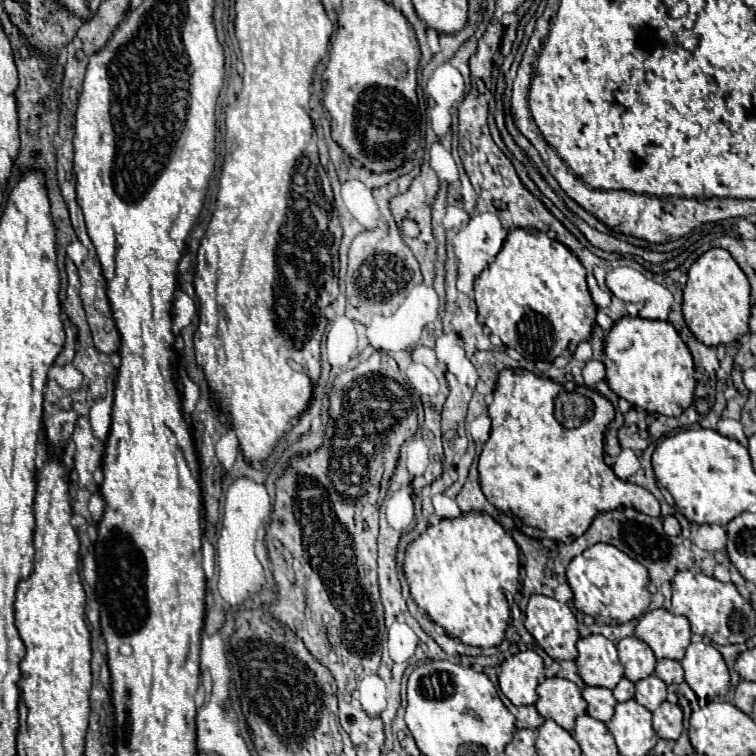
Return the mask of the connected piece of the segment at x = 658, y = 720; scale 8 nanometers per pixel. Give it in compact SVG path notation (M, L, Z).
M662 702L654 712L654 732L664 740L678 740L682 732L682 710L678 704Z

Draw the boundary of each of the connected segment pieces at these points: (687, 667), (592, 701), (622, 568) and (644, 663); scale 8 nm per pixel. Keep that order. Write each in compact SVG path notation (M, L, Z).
M692 642L682 658L684 680L694 690L698 700L712 702L724 698L730 688L728 666L722 654L712 646L700 642Z
M586 686L582 690L582 698L586 700L588 704L588 714L600 722L608 722L614 714L614 706L616 706L616 700L612 696L612 690L608 688L590 688Z
M610 544L590 546L580 556L576 556L566 568L566 580L574 592L576 610L592 616L596 622L606 622L612 626L624 624L640 618L650 604L648 570Z
M628 636L620 640L618 654L624 666L624 676L634 684L648 678L654 672L654 666L656 666L654 652L650 650L648 644L638 640L636 636Z

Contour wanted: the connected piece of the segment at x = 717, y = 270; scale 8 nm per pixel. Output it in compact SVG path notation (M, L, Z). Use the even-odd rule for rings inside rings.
M712 248L704 252L688 270L688 282L684 286L684 320L692 334L706 346L718 346L740 340L740 336L748 334L748 320L750 320L750 284L744 276L742 268L736 264L732 254L724 248Z

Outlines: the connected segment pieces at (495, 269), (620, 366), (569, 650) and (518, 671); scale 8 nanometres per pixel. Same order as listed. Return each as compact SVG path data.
M512 228L508 232L504 248L498 252L496 260L476 278L474 300L482 324L488 326L490 332L504 342L504 346L514 348L528 362L552 362L556 356L570 360L576 344L590 336L596 316L596 308L586 286L586 270L580 260L558 240L550 240L544 232L524 228Z
M624 316L606 336L604 352L608 386L632 406L664 416L680 416L694 402L694 360L670 322Z
M534 594L526 610L526 630L550 658L574 660L578 656L578 622L568 604Z
M534 650L518 652L506 658L498 670L498 684L502 694L514 704L534 704L536 686L544 680L542 658Z

